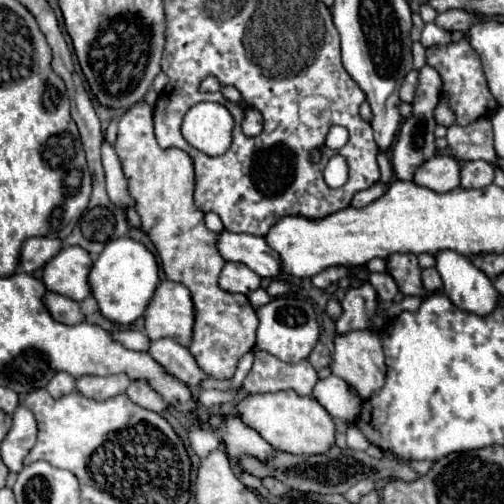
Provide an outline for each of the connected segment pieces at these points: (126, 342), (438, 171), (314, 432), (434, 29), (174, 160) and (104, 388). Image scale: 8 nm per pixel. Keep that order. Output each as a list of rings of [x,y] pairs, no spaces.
[[[127,329],[127,331],[119,331],[119,333],[111,333],[113,341],[121,343],[127,349],[133,351],[147,351],[149,349],[149,339],[145,333],[135,331],[135,329]]]
[[[435,155],[413,173],[413,183],[437,193],[459,187],[459,163],[447,155]]]
[[[293,391],[277,393],[253,393],[241,399],[237,405],[237,417],[253,427],[273,449],[295,455],[325,453],[335,445],[335,425],[331,415],[311,397],[301,397]]]
[[[427,23],[421,33],[421,45],[425,49],[435,47],[435,45],[447,45],[449,41],[451,41],[451,35],[447,31],[443,31],[441,27],[437,27],[435,23]]]
[[[141,101],[133,107],[129,107],[121,119],[119,119],[119,129],[117,129],[117,141],[115,141],[115,151],[121,159],[123,173],[129,181],[129,193],[137,201],[137,213],[143,223],[143,231],[147,237],[153,241],[163,271],[167,279],[183,283],[191,295],[193,295],[193,305],[195,305],[195,331],[193,331],[193,343],[189,347],[191,355],[195,357],[197,365],[201,371],[205,371],[213,379],[229,379],[233,377],[239,359],[249,353],[255,345],[255,331],[257,331],[257,315],[255,309],[251,307],[249,299],[245,295],[233,295],[223,291],[217,285],[217,275],[225,265],[225,259],[221,259],[221,253],[217,251],[217,235],[205,227],[203,213],[195,207],[193,203],[193,189],[195,189],[195,175],[193,175],[193,161],[191,157],[177,149],[161,149],[159,143],[155,141],[153,133],[153,117],[151,117],[151,105]]]
[[[85,375],[85,377],[77,379],[77,391],[89,399],[103,401],[113,395],[125,393],[129,383],[131,383],[131,379],[127,375],[107,375],[107,377]]]

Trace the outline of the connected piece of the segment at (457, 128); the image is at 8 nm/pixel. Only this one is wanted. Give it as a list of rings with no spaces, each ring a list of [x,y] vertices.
[[[481,117],[469,125],[451,125],[447,127],[447,143],[451,149],[451,155],[459,161],[495,161],[495,149],[493,149],[493,129],[491,119]]]

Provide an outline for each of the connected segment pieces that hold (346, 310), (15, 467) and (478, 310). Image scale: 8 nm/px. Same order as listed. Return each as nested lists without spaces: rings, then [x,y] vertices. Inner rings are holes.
[[[369,281],[361,283],[361,287],[351,287],[341,301],[341,317],[335,327],[337,333],[343,335],[353,329],[373,329],[371,317],[377,311],[377,293]]]
[[[19,405],[13,413],[13,427],[1,443],[1,459],[9,471],[19,473],[23,469],[23,459],[37,441],[37,423],[33,413]]]
[[[441,251],[435,259],[443,279],[443,291],[457,307],[473,311],[475,315],[489,315],[495,309],[499,293],[491,279],[477,269],[469,257],[455,251]]]

